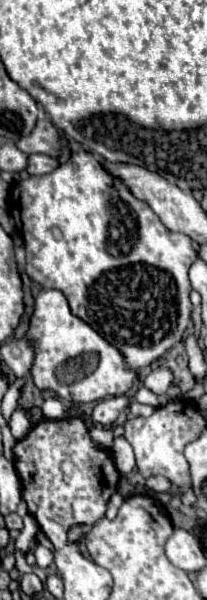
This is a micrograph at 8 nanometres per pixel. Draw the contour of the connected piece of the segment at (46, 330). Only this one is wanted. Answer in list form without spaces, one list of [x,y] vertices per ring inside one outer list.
[[[42,290],[36,296],[28,336],[34,340],[36,346],[36,358],[30,370],[34,384],[40,390],[54,390],[64,400],[68,400],[68,394],[72,402],[98,402],[106,396],[118,396],[118,394],[122,396],[132,388],[134,380],[138,378],[138,372],[126,366],[126,360],[122,358],[122,352],[118,348],[110,346],[110,342],[106,342],[92,326],[88,326],[86,322],[82,322],[78,316],[70,312],[66,296],[60,290]]]

